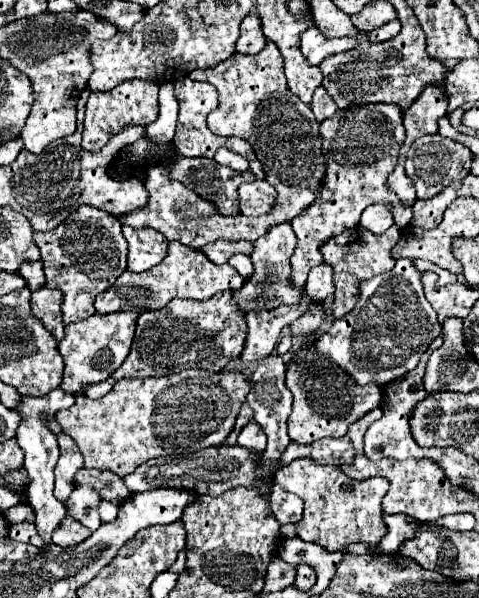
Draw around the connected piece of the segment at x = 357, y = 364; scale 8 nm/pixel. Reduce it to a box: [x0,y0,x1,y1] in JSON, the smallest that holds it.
[315,260,441,386]

